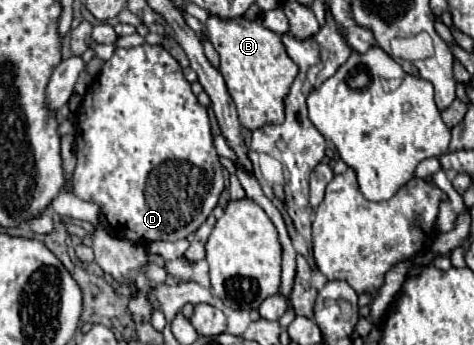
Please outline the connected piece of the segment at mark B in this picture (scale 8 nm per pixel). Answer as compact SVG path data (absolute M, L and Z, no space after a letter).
M209 16L205 20L205 30L213 48L221 56L221 74L237 106L241 126L257 130L263 124L283 122L283 98L287 96L299 68L287 56L281 36L247 18L221 20L217 16Z

